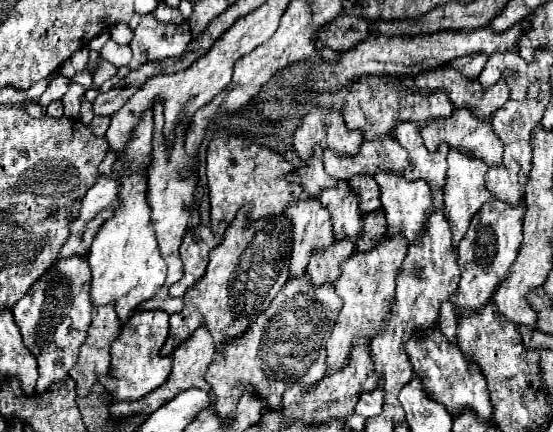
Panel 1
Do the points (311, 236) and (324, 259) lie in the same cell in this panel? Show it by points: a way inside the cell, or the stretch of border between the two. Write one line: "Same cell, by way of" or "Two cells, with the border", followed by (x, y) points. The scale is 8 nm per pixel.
Two cells, with the border (306, 273), (310, 257), (312, 257), (312, 253), (319, 250), (326, 250), (333, 244), (334, 241), (336, 241)

